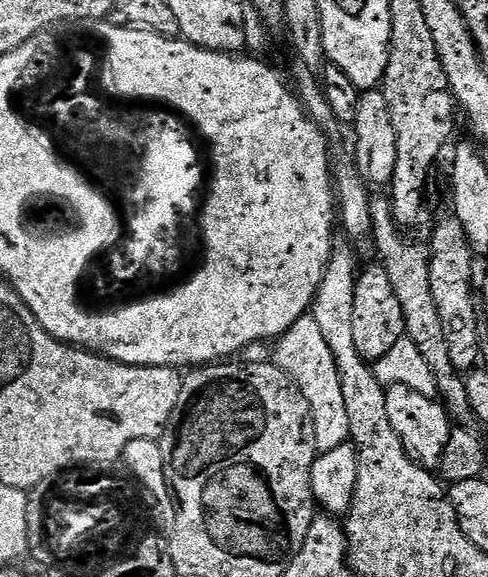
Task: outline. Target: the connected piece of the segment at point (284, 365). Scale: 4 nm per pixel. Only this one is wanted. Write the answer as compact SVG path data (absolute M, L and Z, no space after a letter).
M311 315L300 317L276 342L272 360L299 387L303 399L307 399L311 419L315 423L315 447L318 454L335 451L335 447L349 441L347 411L343 407L343 387L339 387L339 371L327 342Z

